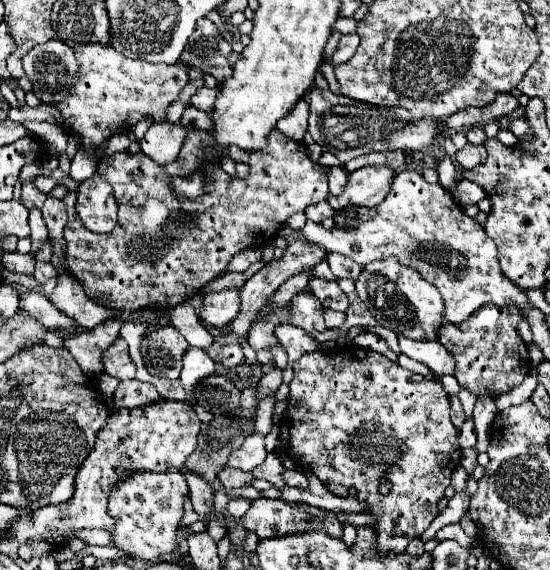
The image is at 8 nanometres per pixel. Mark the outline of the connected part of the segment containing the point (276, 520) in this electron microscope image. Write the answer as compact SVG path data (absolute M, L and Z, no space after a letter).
M256 499L252 501L248 513L244 515L246 529L256 531L260 539L276 537L276 535L290 535L290 533L302 533L302 531L326 531L332 537L342 537L342 523L336 519L334 513L328 513L324 509L306 505L306 503L286 503L282 499Z

